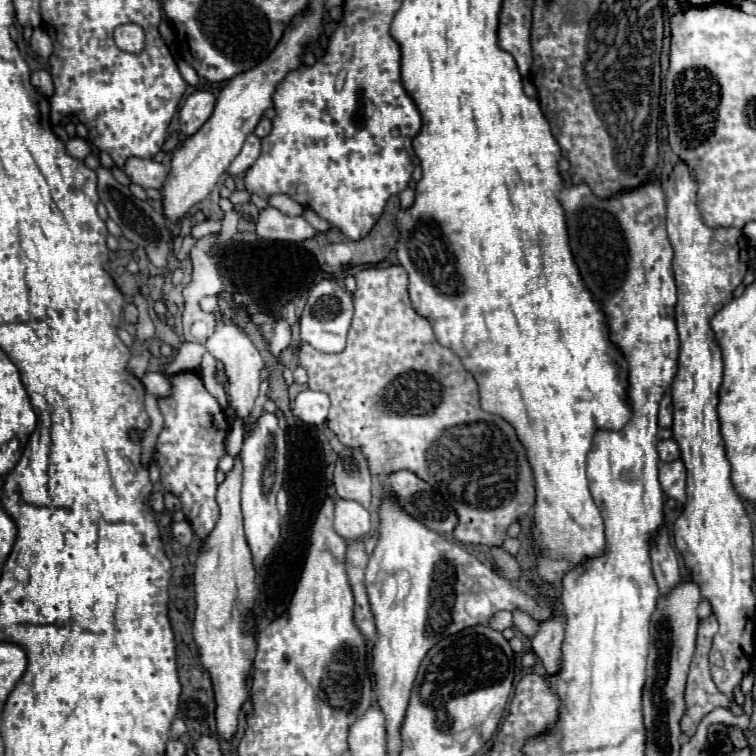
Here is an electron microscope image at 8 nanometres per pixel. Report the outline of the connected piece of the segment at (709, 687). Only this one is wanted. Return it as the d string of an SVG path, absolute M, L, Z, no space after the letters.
M710 614L706 620L700 622L698 640L696 640L698 646L690 664L690 674L686 684L686 702L690 704L690 736L694 736L698 722L708 712L712 712L718 706L724 708L730 706L730 700L714 686L708 668L708 652L716 632L718 632L718 622L716 616Z

